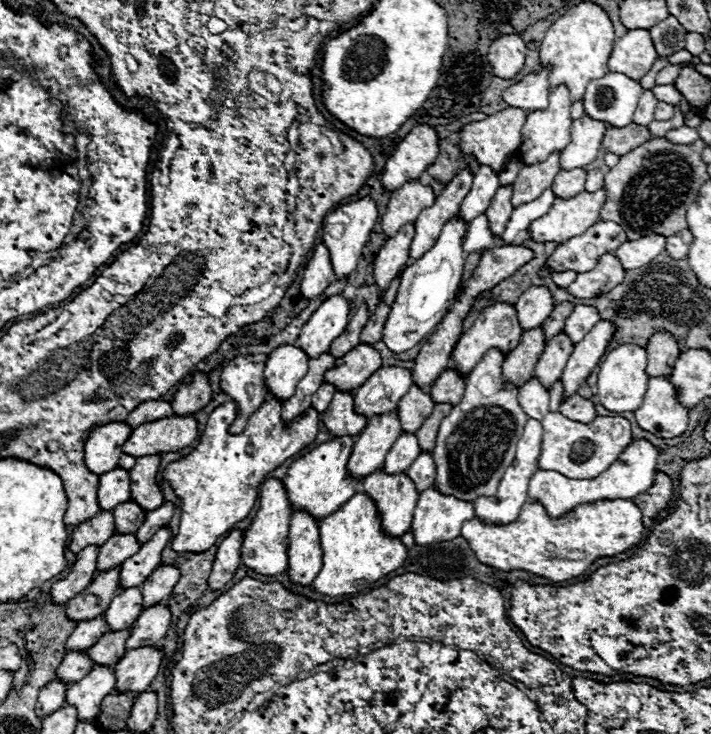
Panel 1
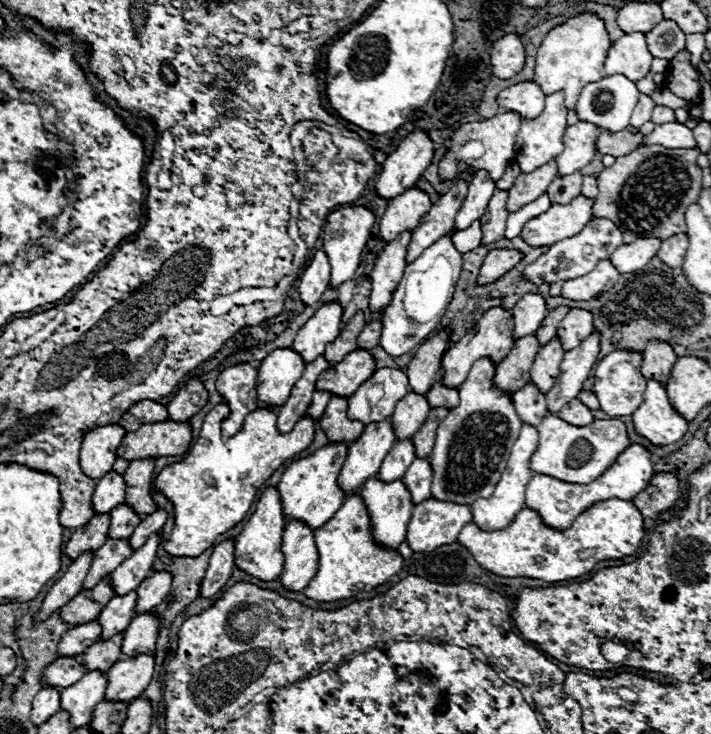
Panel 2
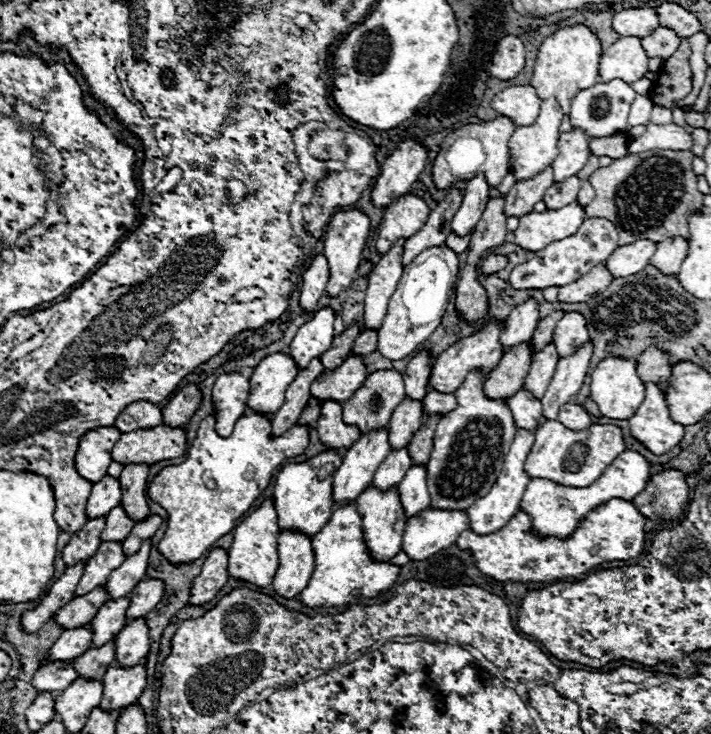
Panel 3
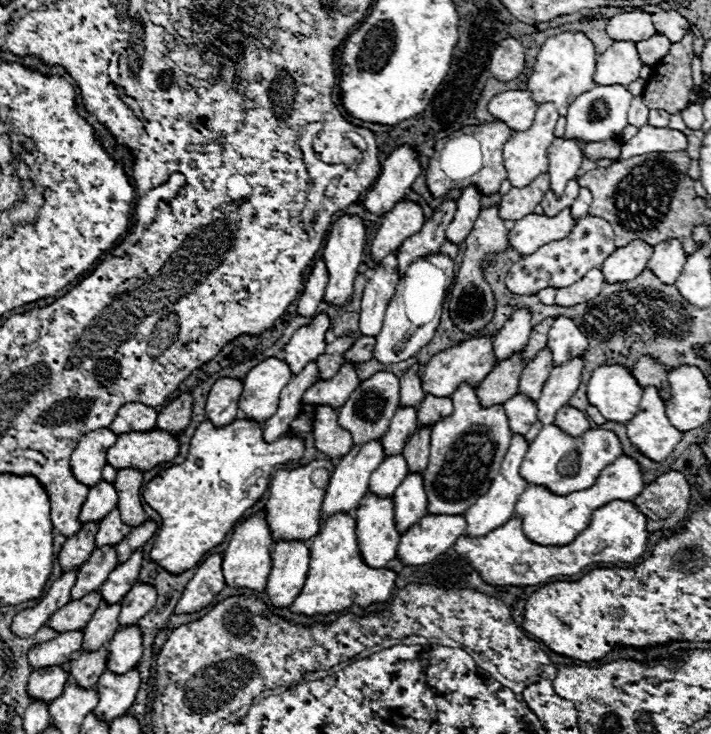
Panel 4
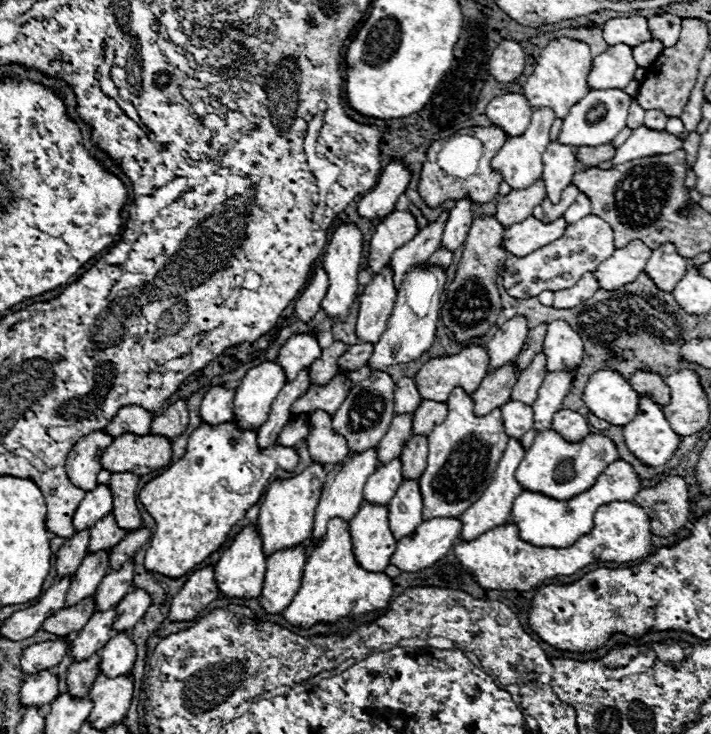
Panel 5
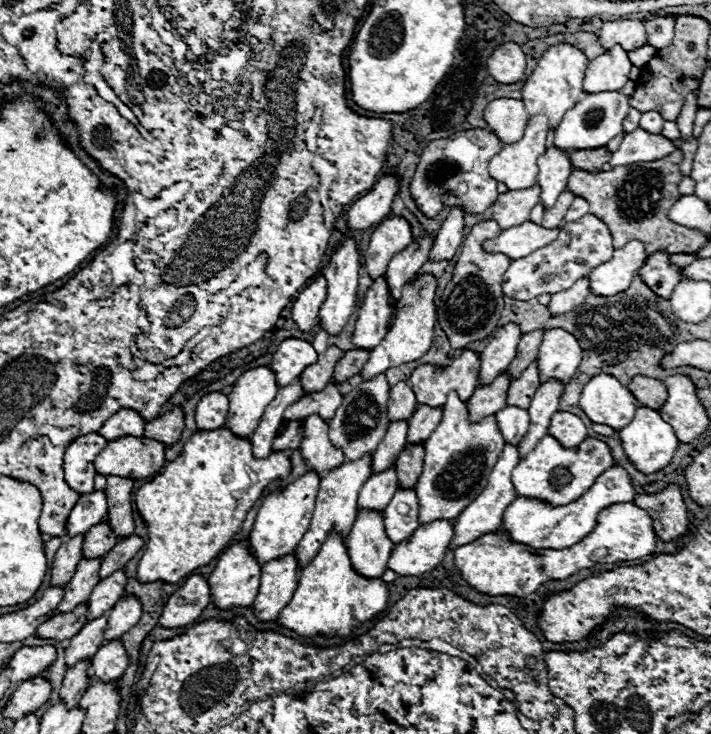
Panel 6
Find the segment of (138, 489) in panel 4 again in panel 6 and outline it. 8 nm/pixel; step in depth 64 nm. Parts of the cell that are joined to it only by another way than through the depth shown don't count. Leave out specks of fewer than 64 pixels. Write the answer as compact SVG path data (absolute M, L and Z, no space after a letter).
M108 476L106 494L110 496L110 516L106 522L112 526L118 536L130 536L134 532L134 506L132 506L132 478Z

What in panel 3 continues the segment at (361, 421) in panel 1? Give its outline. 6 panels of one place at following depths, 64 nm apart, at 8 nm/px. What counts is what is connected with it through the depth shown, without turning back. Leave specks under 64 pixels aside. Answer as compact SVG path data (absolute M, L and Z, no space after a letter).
M326 400L322 404L322 416L318 418L316 430L318 430L318 436L324 442L324 446L336 448L336 450L346 450L360 438L358 426L344 424L342 404L334 402L334 400Z

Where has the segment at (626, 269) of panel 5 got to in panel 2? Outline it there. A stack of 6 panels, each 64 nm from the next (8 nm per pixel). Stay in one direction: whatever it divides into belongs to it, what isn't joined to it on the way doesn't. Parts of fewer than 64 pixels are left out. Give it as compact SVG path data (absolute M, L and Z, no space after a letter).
M642 238L632 244L622 244L620 248L614 250L610 260L614 260L614 266L618 272L634 272L644 268L660 250L662 240L660 238Z

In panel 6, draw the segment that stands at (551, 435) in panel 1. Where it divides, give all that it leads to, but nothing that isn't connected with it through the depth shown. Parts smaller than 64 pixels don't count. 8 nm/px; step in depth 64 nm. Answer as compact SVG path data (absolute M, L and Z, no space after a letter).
M546 434L534 446L534 450L528 456L524 456L520 464L514 468L512 482L516 486L518 496L542 498L554 506L564 506L588 492L594 480L610 466L614 466L614 458L606 442L586 438L578 448L564 448L554 436Z

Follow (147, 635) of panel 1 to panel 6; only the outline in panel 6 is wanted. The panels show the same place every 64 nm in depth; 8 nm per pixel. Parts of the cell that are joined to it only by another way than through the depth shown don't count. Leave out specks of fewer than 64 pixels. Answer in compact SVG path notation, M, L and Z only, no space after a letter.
M110 640L98 652L92 656L92 666L90 666L90 676L100 678L104 682L108 680L118 680L130 664L130 656L122 644L122 640Z

